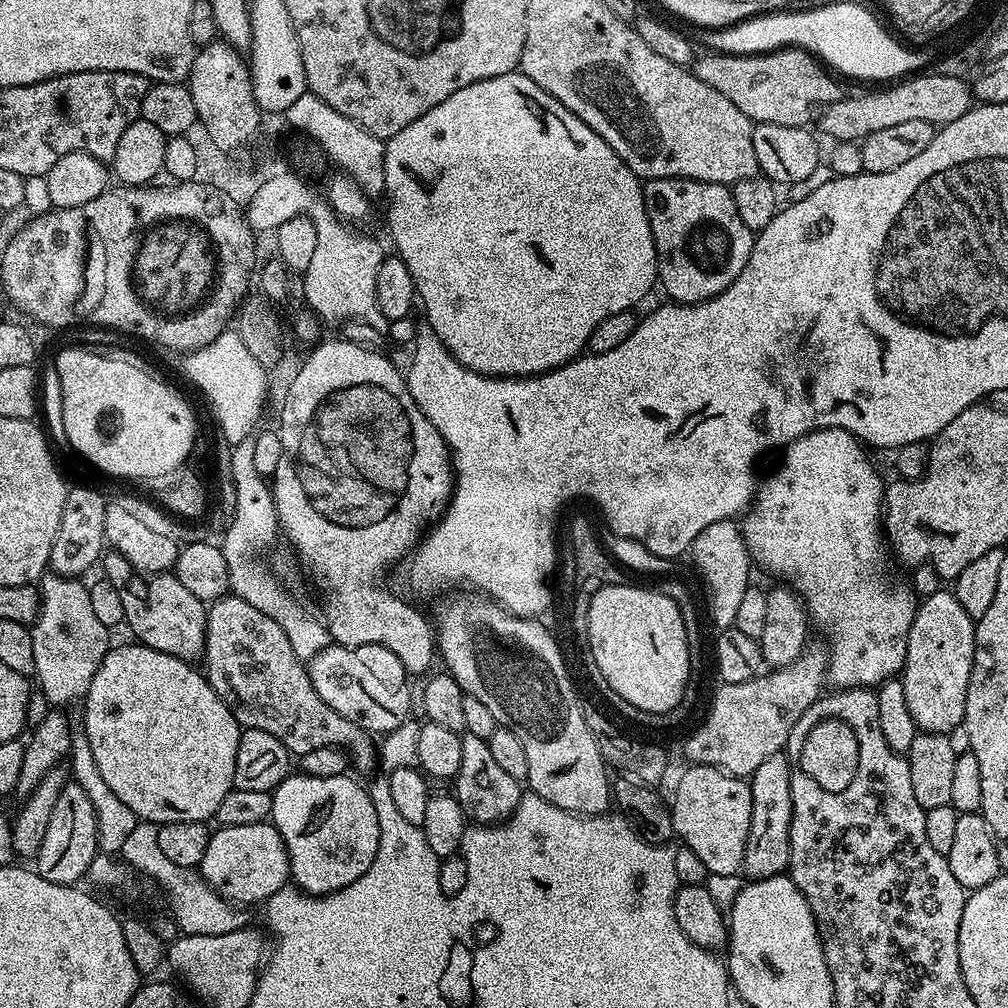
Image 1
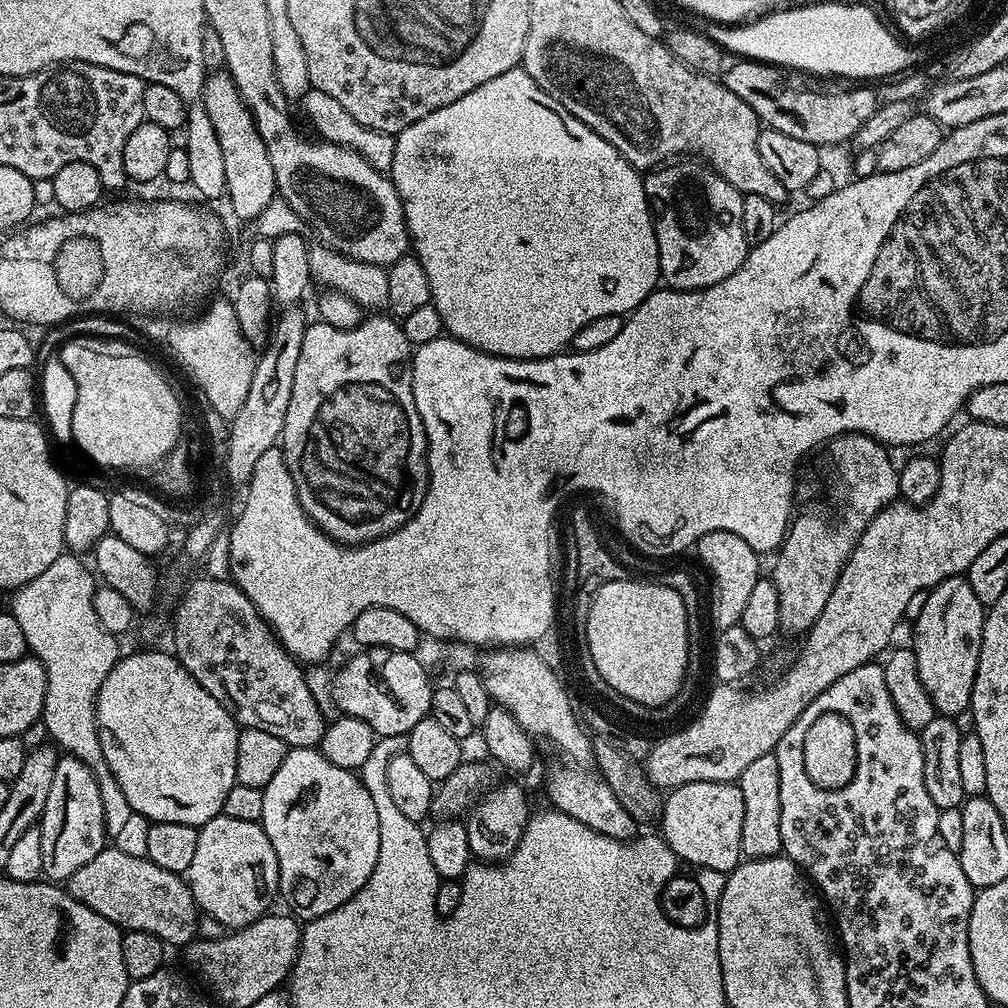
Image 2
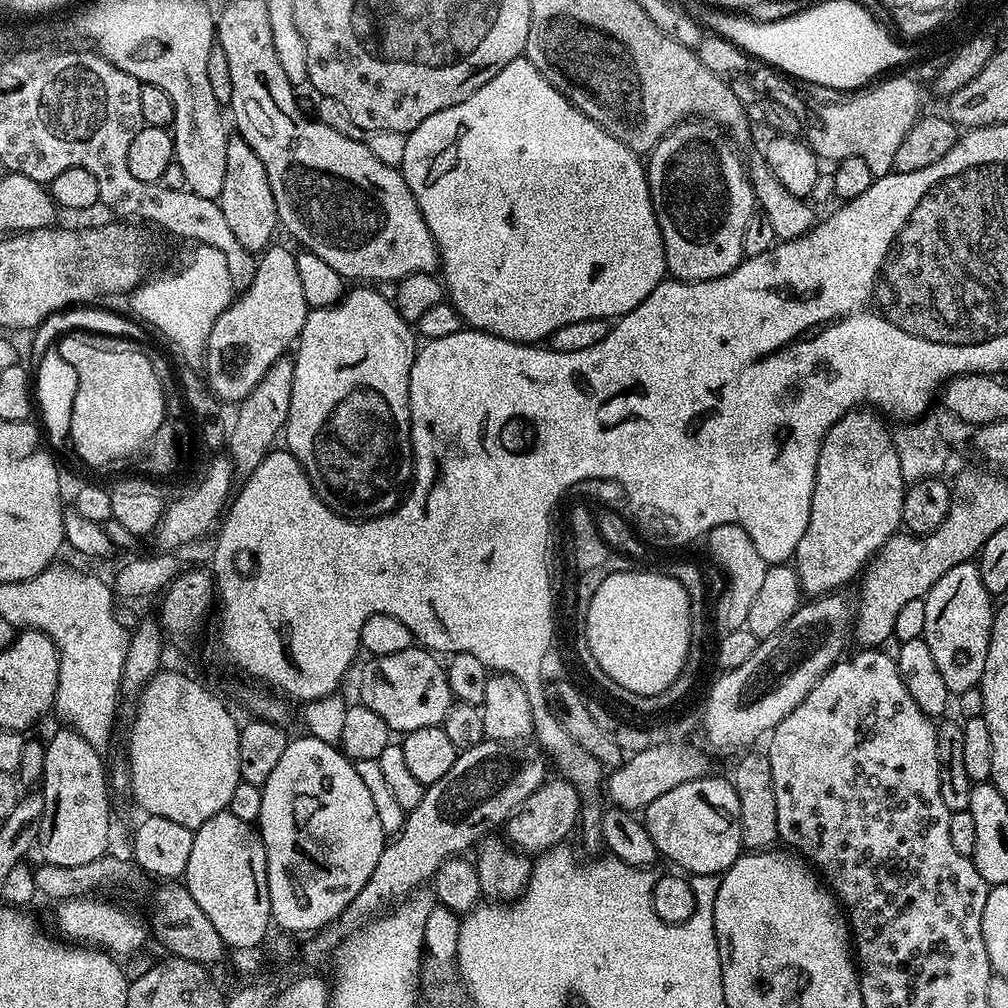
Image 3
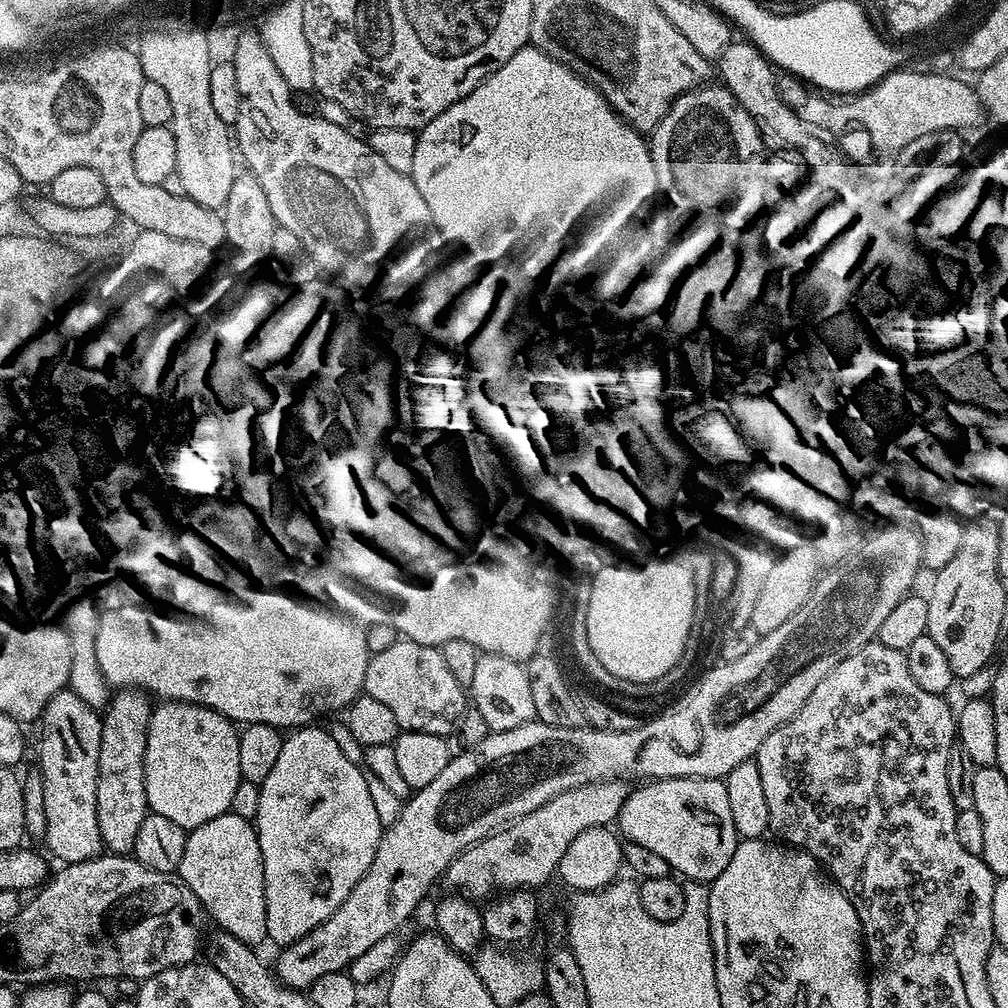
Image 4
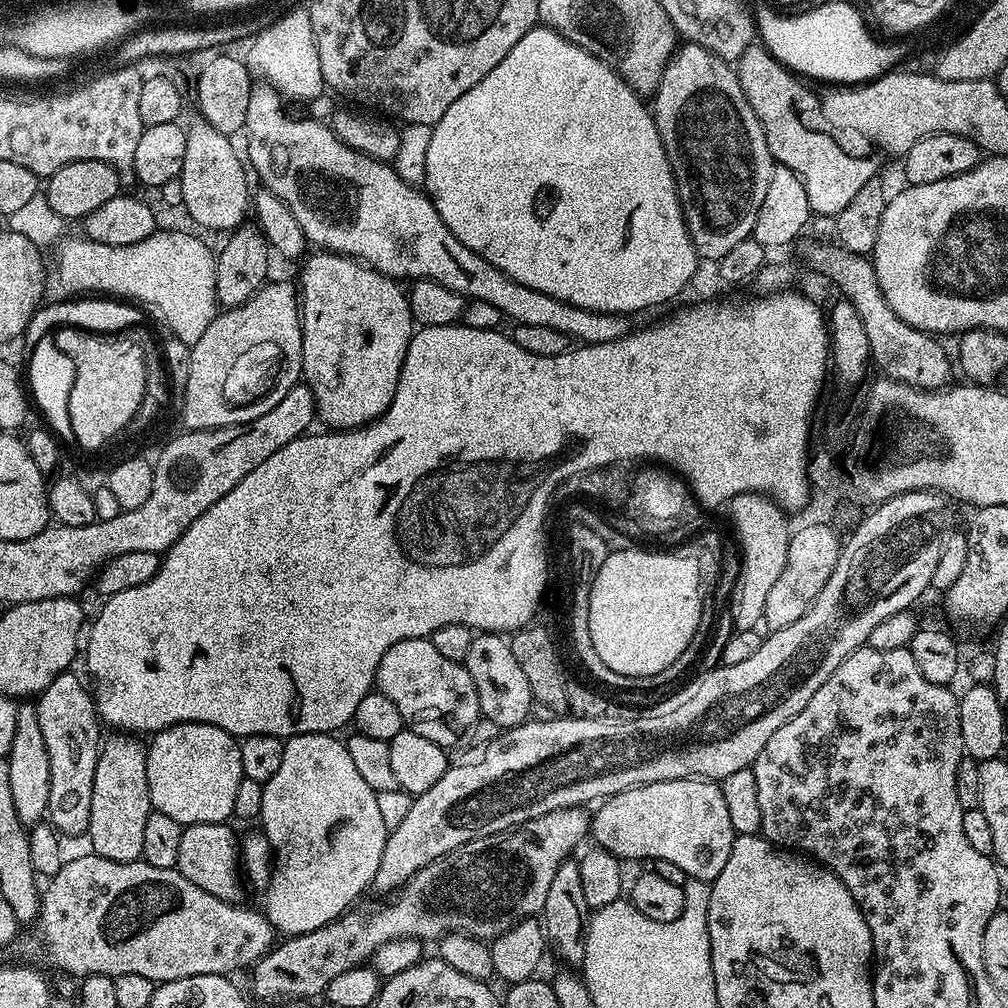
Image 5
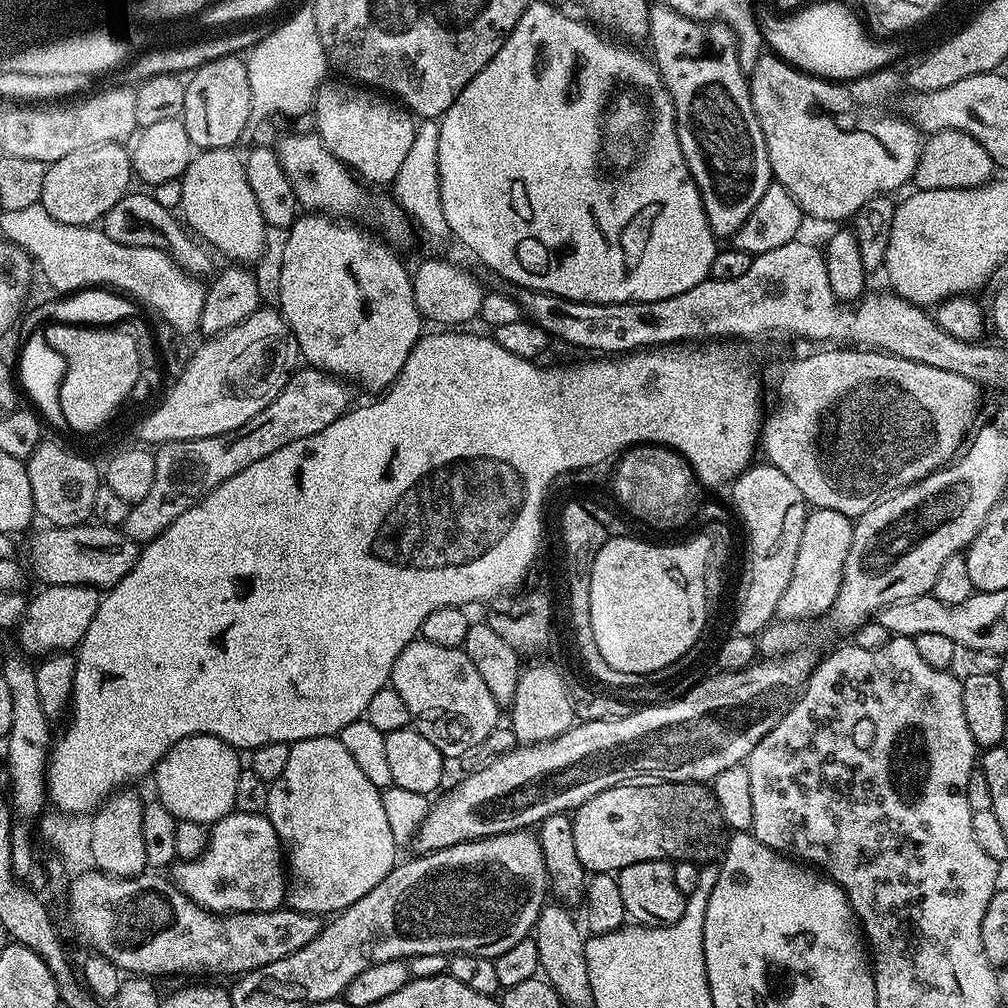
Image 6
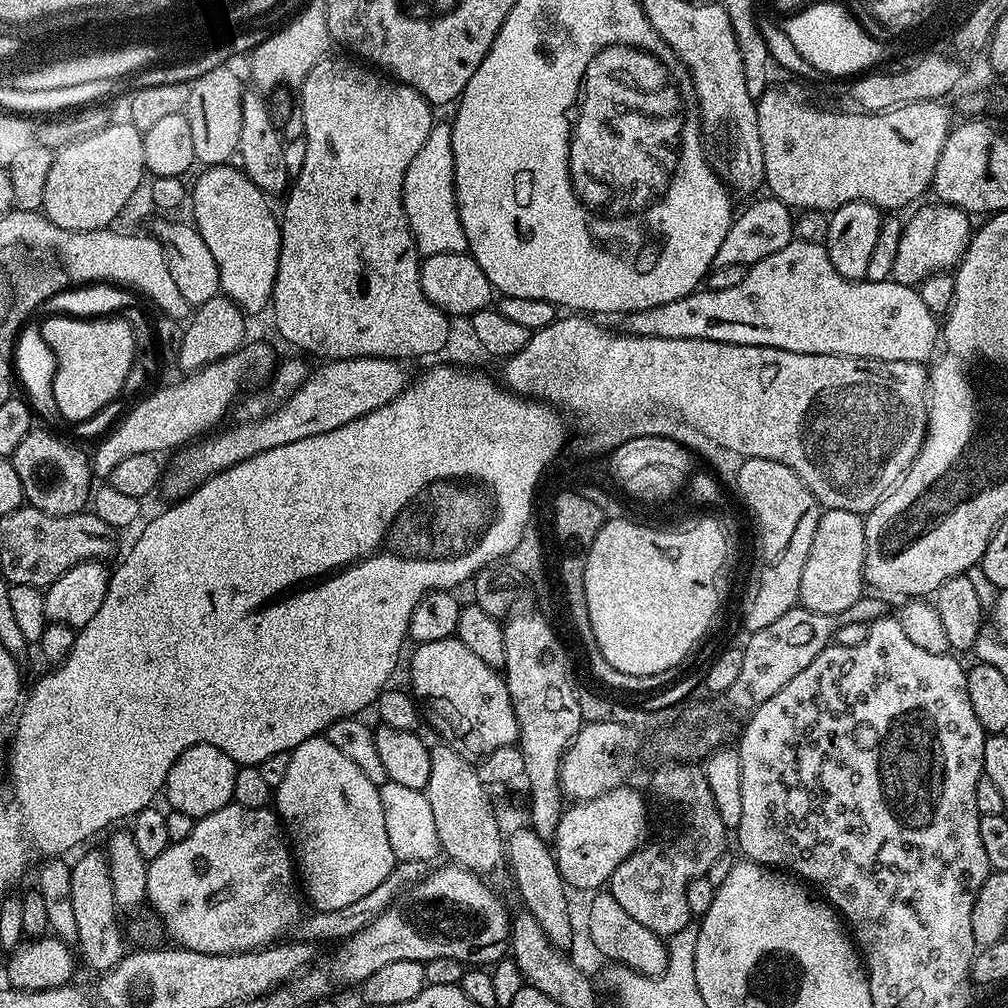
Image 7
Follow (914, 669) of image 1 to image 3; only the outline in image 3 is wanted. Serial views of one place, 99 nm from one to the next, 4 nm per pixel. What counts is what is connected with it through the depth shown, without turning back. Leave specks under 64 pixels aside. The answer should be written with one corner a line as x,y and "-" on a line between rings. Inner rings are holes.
975,563
959,564
954,570
946,570
942,578
927,596
925,602
925,630
922,639
926,646
930,646
930,654
934,654
934,662
942,674
942,682
946,682
949,693
959,694
971,688
977,687
982,678
982,670
986,666
986,650
990,646
990,634
992,633
992,618
994,615
993,593
986,590
982,584
982,574

